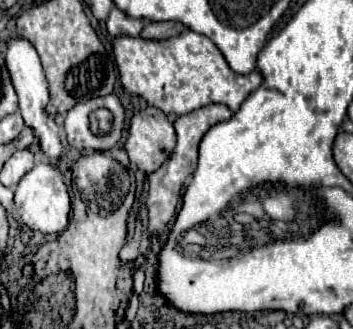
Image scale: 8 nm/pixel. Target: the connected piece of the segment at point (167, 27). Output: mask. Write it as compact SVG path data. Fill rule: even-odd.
M146 21L140 37L144 37L144 39L168 39L168 37L180 35L184 29L186 27L180 21L160 21L160 23Z

